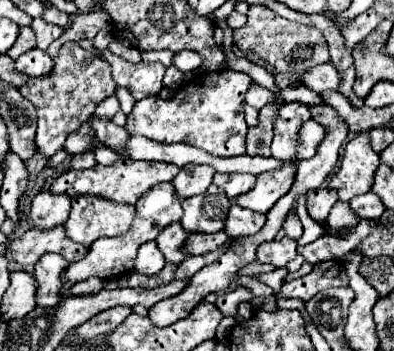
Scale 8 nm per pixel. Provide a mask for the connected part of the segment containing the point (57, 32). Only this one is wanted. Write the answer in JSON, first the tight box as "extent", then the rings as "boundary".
{"extent":[32,19,64,49],"boundary":[[[34,19],[32,29],[34,29],[36,39],[38,39],[38,49],[48,49],[50,43],[56,41],[56,39],[64,33],[62,27],[58,27],[58,25],[50,25],[50,23],[42,21],[42,19]]]}

